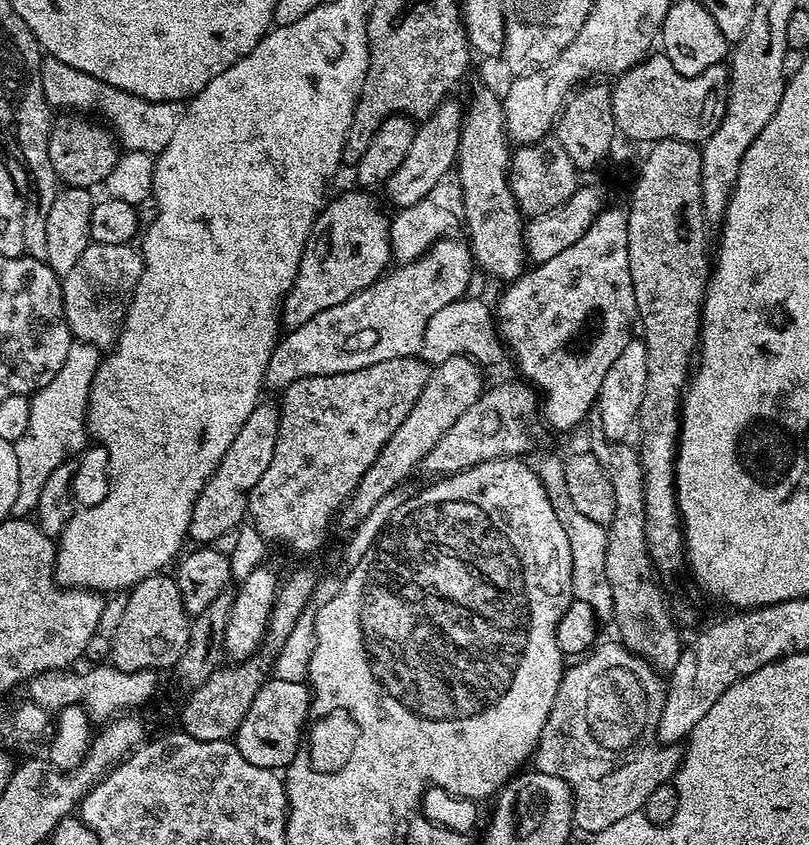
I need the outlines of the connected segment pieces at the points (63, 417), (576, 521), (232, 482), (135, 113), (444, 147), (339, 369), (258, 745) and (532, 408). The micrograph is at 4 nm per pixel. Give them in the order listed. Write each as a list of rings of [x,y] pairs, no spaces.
[[[74,342],[66,354],[66,362],[62,362],[62,370],[46,382],[30,397],[30,422],[26,425],[26,434],[14,441],[16,445],[16,461],[18,462],[18,498],[14,498],[12,516],[24,518],[35,513],[38,504],[38,494],[42,494],[42,486],[46,486],[46,478],[62,466],[64,460],[73,459],[84,448],[84,443],[89,443],[88,434],[88,399],[90,386],[94,382],[94,374],[98,370],[102,359],[101,349],[87,343]]]
[[[544,452],[534,460],[534,467],[542,486],[548,489],[548,500],[554,506],[554,514],[558,514],[558,522],[562,522],[562,530],[566,530],[566,538],[570,541],[573,597],[586,602],[597,617],[611,617],[614,600],[606,578],[607,527],[586,518],[586,514],[581,514],[579,510],[574,510],[574,502],[570,502],[570,494],[566,494],[566,470],[561,457],[556,457],[552,452]]]
[[[261,402],[246,418],[242,430],[238,430],[234,442],[230,442],[230,450],[222,458],[216,472],[208,479],[202,494],[194,502],[194,510],[190,518],[188,535],[197,545],[211,545],[222,534],[235,532],[248,516],[248,495],[254,486],[258,486],[258,478],[270,466],[270,458],[274,458],[274,442],[278,438],[278,422],[280,409],[275,403]]]
[[[45,55],[40,61],[42,74],[42,94],[46,94],[48,107],[53,110],[67,110],[72,114],[91,114],[99,118],[116,137],[116,143],[124,152],[145,152],[155,157],[170,142],[170,137],[182,122],[185,105],[178,100],[154,102],[146,98],[138,98],[126,90],[118,90],[90,74],[82,74],[82,70],[74,70],[74,66],[66,66],[66,62],[58,62],[58,58]]]
[[[445,98],[430,115],[423,117],[419,121],[414,142],[410,145],[410,150],[406,158],[402,158],[402,166],[390,174],[386,182],[388,188],[388,200],[396,204],[397,209],[414,206],[414,202],[422,202],[430,190],[434,190],[434,185],[442,182],[444,176],[453,171],[458,154],[458,142],[462,138],[462,126],[464,125],[464,113],[466,111],[463,103]]]
[[[456,239],[439,240],[430,245],[419,258],[393,267],[361,292],[346,298],[346,302],[338,302],[338,306],[330,306],[330,310],[322,310],[322,314],[314,314],[310,322],[302,322],[302,326],[285,331],[277,339],[270,354],[270,362],[266,362],[265,389],[269,393],[280,394],[286,386],[290,386],[290,382],[298,382],[298,378],[353,372],[378,362],[386,362],[390,358],[417,355],[423,349],[426,324],[430,318],[434,318],[442,306],[450,306],[450,302],[461,299],[472,280],[474,261],[471,247],[463,239]]]
[[[265,679],[258,694],[254,694],[254,702],[250,702],[250,710],[246,718],[242,718],[242,726],[238,726],[234,737],[242,758],[246,758],[246,762],[254,762],[254,766],[273,770],[287,769],[289,762],[296,757],[296,751],[305,735],[312,702],[312,693],[307,683]]]
[[[516,380],[509,384],[496,384],[493,388],[491,385],[481,392],[474,406],[470,406],[470,410],[466,410],[466,414],[462,414],[462,418],[458,418],[442,438],[438,438],[434,450],[426,454],[423,471],[428,471],[432,478],[443,478],[465,472],[484,460],[496,460],[501,456],[523,457],[524,451],[532,444],[528,423],[535,412],[537,415],[538,396],[531,384]]]

